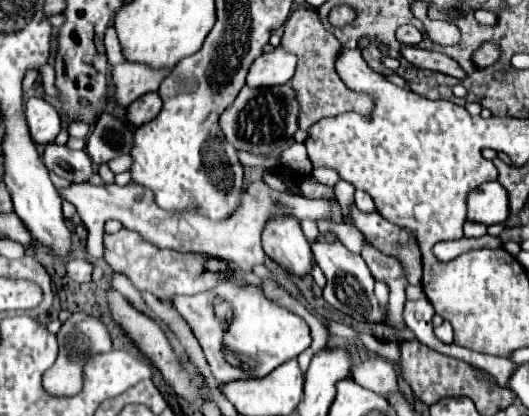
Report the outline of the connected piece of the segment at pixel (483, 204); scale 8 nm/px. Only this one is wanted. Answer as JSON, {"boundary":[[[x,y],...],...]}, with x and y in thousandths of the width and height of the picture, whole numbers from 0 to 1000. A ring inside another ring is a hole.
{"boundary":[[[943,435],[913,440],[883,474],[883,526],[913,541],[951,536],[962,522],[962,469]]]}

